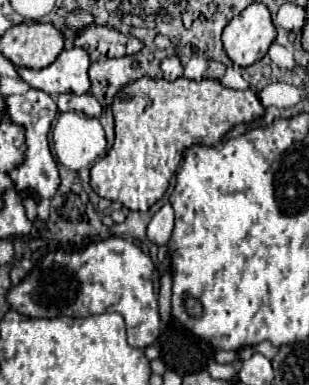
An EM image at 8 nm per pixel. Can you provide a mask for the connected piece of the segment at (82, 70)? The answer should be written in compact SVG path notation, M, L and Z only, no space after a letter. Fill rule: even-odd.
M73 47L65 49L55 63L51 63L45 69L27 69L27 67L17 67L17 73L23 81L29 83L29 87L45 91L53 97L61 93L73 93L73 95L83 95L89 91L89 55L85 49Z

